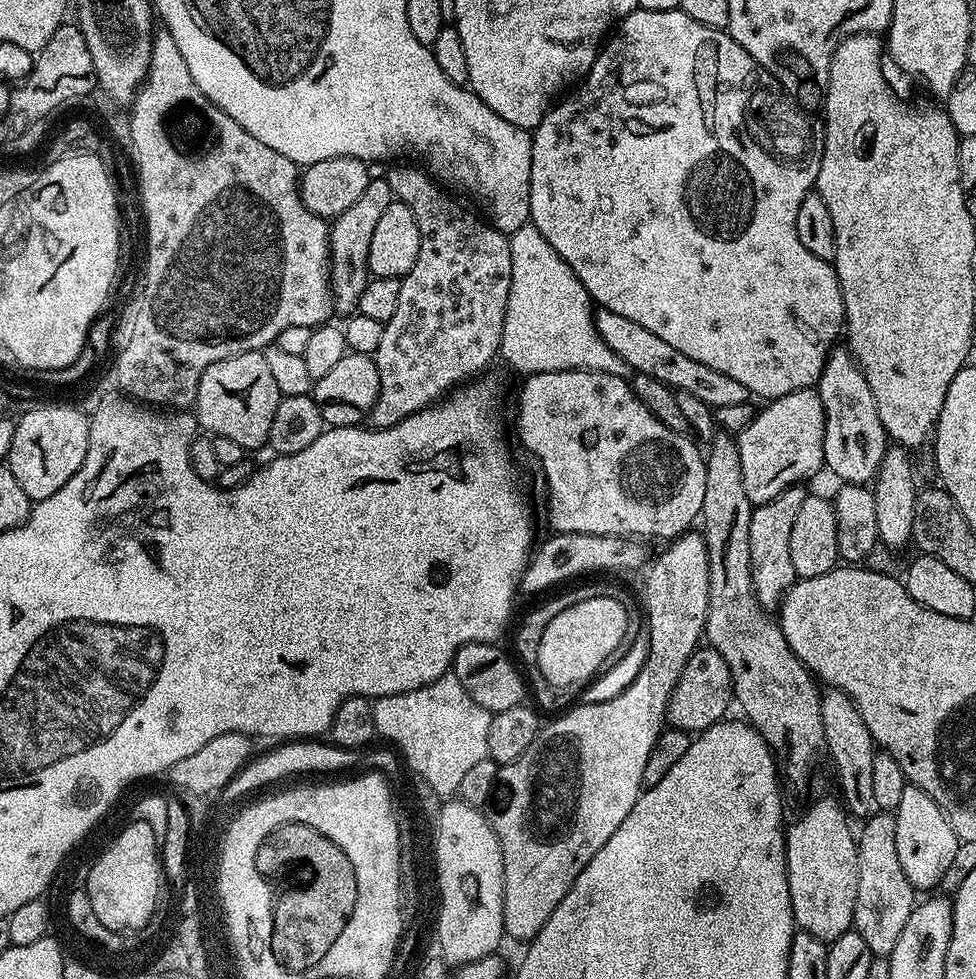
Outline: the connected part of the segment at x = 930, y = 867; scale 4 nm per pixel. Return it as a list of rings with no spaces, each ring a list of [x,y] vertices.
[[[905,785],[894,815],[895,841],[903,873],[913,889],[928,890],[939,882],[955,860],[960,846],[959,836],[937,803],[915,785]]]

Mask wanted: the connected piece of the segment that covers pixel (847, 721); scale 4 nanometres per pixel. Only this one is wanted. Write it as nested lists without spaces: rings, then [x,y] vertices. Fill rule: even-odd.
[[[828,688],[821,695],[820,716],[824,727],[823,747],[828,747],[828,752],[832,755],[832,764],[840,775],[840,788],[844,791],[843,807],[855,819],[857,816],[857,821],[863,822],[874,812],[872,767],[878,754],[878,745],[873,740],[866,722],[862,722],[862,714],[858,714],[856,703],[838,688]]]

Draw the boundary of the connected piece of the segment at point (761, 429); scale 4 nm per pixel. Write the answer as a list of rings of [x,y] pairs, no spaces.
[[[815,387],[803,388],[802,390],[794,390],[790,394],[785,396],[778,396],[767,401],[768,404],[764,409],[760,408],[755,413],[755,416],[749,424],[738,433],[738,439],[736,440],[736,450],[738,452],[738,458],[740,459],[740,465],[742,466],[742,482],[746,486],[746,494],[748,500],[753,506],[759,506],[762,504],[769,504],[772,500],[777,500],[778,497],[783,494],[787,488],[795,488],[801,482],[800,480],[808,480],[815,474],[819,468],[825,467],[824,462],[824,403],[820,397],[819,391]]]

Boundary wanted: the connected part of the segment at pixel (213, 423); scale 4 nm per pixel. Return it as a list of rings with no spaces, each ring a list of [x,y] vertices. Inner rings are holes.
[[[263,351],[243,352],[206,366],[196,387],[194,415],[205,433],[226,438],[234,442],[237,449],[263,449],[268,443],[270,422],[274,422],[274,410],[278,410],[281,398],[278,385],[266,367]]]

